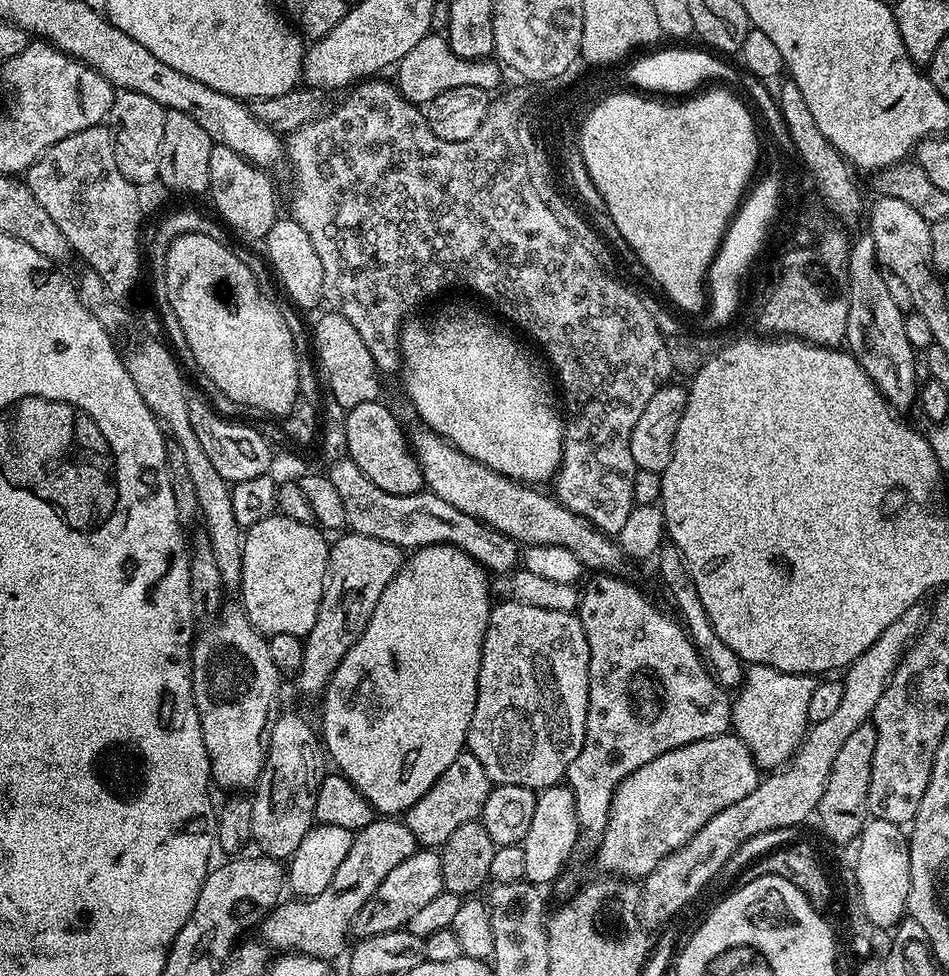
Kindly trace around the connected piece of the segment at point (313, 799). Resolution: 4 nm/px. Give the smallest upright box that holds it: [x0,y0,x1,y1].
[250,712,326,862]

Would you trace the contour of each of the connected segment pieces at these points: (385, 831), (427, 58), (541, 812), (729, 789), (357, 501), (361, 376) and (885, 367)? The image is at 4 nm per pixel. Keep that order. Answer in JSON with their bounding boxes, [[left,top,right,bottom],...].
[[258,819,418,958],[394,34,502,106],[522,782,581,886],[597,734,762,878],[326,458,517,574],[310,310,382,409],[844,239,918,410]]

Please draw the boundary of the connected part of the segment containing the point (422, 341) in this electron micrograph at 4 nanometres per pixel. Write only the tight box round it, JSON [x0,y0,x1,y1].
[400,308,564,486]

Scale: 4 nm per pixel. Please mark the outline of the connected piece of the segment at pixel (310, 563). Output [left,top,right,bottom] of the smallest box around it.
[238,514,330,638]

